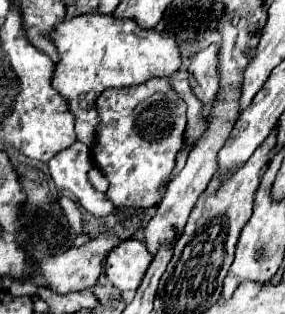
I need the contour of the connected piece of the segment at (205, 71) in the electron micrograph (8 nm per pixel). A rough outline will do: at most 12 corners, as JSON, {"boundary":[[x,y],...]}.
{"boundary":[[218,43],[190,65],[190,85],[206,105],[220,87]]}

